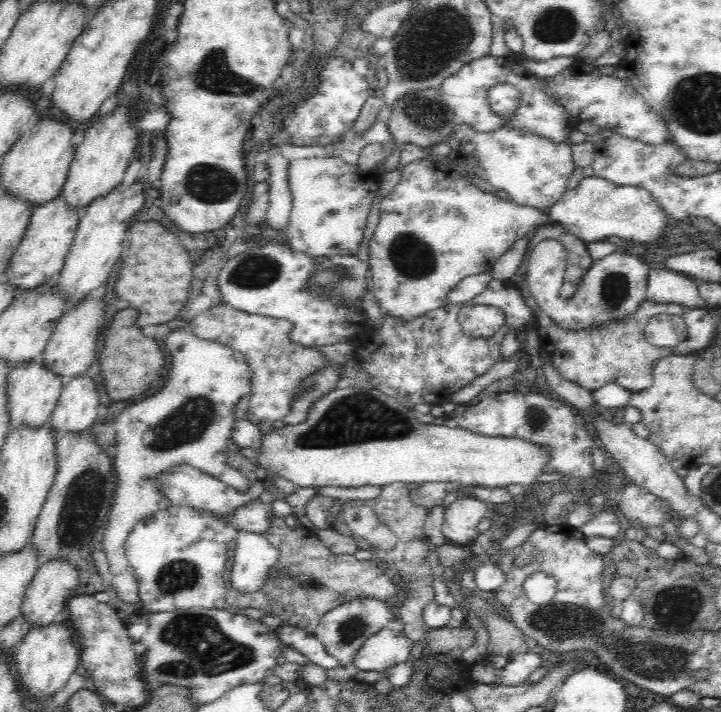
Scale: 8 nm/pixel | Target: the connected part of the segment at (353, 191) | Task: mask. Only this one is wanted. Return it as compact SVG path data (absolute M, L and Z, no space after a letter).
M338 156L290 159L288 189L292 194L292 209L290 220L280 229L284 236L279 244L312 259L328 254L356 254L380 177L377 169L365 175Z

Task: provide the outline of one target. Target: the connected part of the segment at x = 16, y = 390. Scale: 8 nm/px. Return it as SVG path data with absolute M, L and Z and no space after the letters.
M42 354L37 361L32 360L28 364L14 368L10 374L7 374L6 379L6 408L9 416L7 430L9 432L16 428L38 430L46 425L51 419L62 387L61 380L43 365Z

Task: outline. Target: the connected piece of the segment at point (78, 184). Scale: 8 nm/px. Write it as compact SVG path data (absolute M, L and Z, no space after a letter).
M125 107L114 110L102 121L96 120L84 135L83 141L75 146L72 160L69 162L66 182L62 186L60 197L64 205L76 214L84 212L98 198L114 193L123 180L127 167L133 160L134 148L138 145L139 134L130 124L130 115Z

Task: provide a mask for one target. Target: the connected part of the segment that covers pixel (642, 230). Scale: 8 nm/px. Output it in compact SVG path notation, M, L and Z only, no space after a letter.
M596 176L580 180L578 186L566 192L564 198L547 214L552 223L562 226L582 243L606 242L609 236L617 236L626 241L650 242L666 234L663 226L668 222L648 191L638 186L612 185Z

